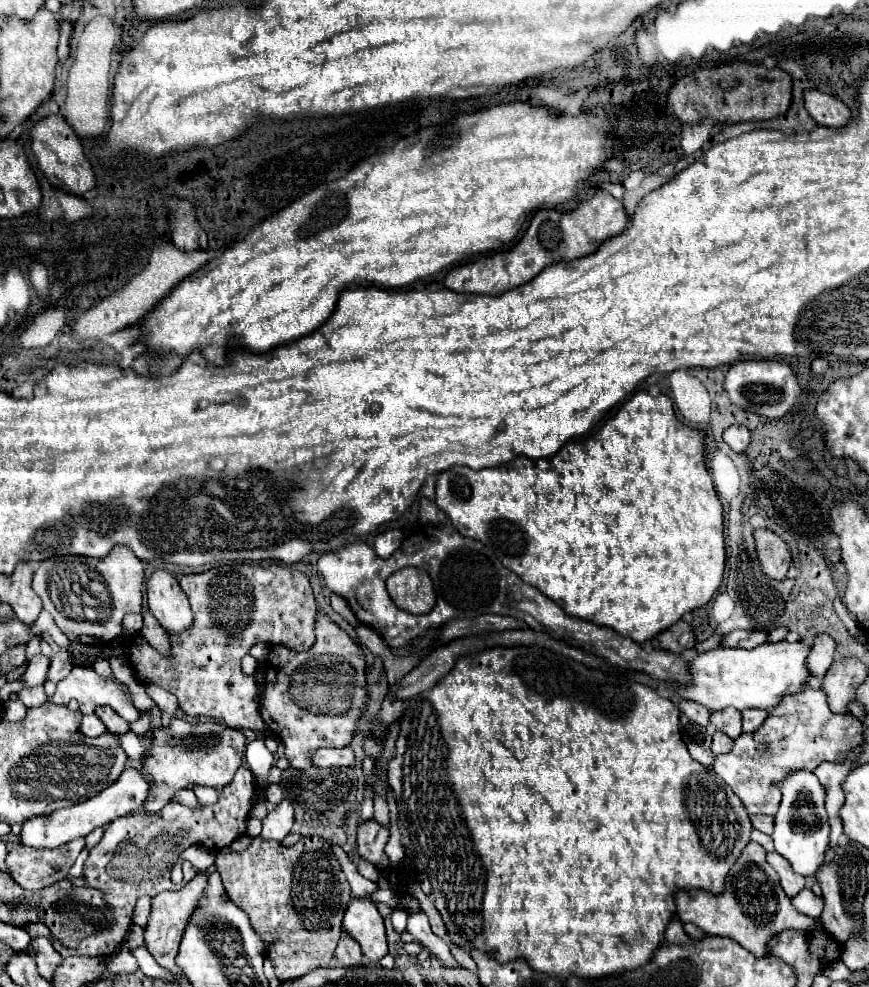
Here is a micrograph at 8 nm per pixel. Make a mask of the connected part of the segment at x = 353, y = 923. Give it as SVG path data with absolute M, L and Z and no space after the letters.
M352 900L346 908L342 926L358 940L370 962L376 964L388 954L384 920L372 900Z

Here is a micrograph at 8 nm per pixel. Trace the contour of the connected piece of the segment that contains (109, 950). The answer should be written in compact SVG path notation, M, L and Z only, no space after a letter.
M238 768L232 784L218 790L218 802L214 806L188 808L176 800L168 802L160 812L152 816L144 816L144 812L136 810L128 816L120 816L106 826L102 840L90 850L90 856L84 864L86 886L98 888L104 892L106 902L114 908L114 924L108 932L88 936L80 942L76 950L64 948L60 942L52 940L54 948L66 956L108 956L120 948L126 928L132 924L132 912L136 900L142 896L156 896L164 890L178 890L178 884L172 882L170 872L174 864L180 860L180 852L188 846L204 846L220 850L228 846L232 840L246 834L248 816L252 810L256 794L256 780L248 768Z

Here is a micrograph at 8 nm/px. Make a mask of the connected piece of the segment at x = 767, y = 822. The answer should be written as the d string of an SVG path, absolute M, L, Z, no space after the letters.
M754 814L754 816L750 816L750 822L752 822L752 826L754 826L756 830L760 830L760 832L766 832L766 834L772 832L772 816Z

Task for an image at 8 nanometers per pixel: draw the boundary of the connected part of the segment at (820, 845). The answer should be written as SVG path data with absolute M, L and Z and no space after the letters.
M808 770L792 772L788 778L784 778L784 782L778 784L778 788L782 792L782 804L778 814L774 816L774 832L772 832L774 848L780 856L784 856L792 864L794 872L808 878L822 864L824 852L830 842L828 840L830 826L824 810L826 790L818 782L816 774Z

